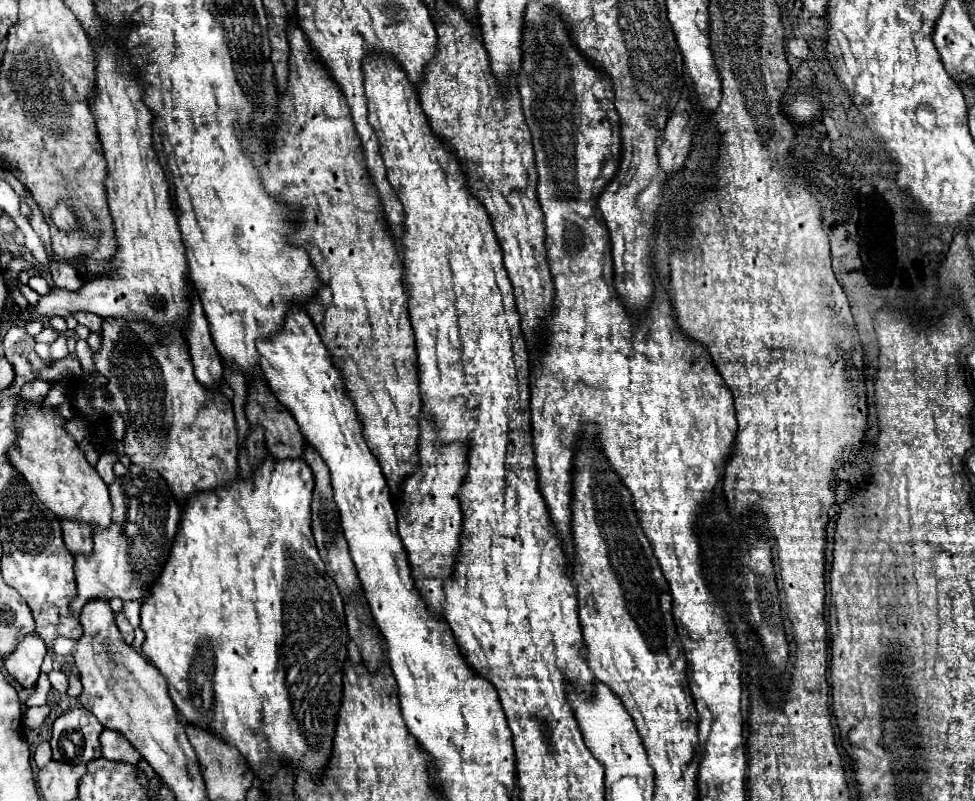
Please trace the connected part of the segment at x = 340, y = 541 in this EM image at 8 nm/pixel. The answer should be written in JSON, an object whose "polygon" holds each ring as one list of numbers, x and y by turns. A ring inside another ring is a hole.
{"polygon":[[308,445,308,453,304,455,304,461,310,465,310,469,312,469,312,473,314,473,314,481,316,481,314,499,312,499,312,531,314,531,314,539,316,539,320,557,322,557,322,561,326,563,326,571,328,571,328,575,336,581,340,593,358,591,360,581,358,581,358,577,356,577,356,569,354,569,354,563,352,563,350,553,348,553,348,543,346,543,344,533,342,533,342,527,340,527,338,509,336,509,334,499,332,499,332,485,330,485,328,467,324,465,322,457,320,457,310,445]]}

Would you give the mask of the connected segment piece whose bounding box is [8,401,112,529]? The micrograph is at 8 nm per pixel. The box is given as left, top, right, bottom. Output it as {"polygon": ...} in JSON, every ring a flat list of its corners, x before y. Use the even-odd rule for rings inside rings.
{"polygon":[[28,401,28,405,32,405,32,409,28,409,28,413,24,413,24,417,20,417,20,439,16,441,16,445,12,445,12,449,8,451,8,457,12,461,12,465,24,475,24,479,28,479,32,491,36,493,36,497,60,519,60,521,78,521,78,523,86,523,92,529,106,529,112,523,112,501,110,501,110,493,108,493,108,485,100,479,98,471,86,461,82,449,78,447,78,443,64,431,64,419,56,417,54,409,46,409,42,403,32,403]]}

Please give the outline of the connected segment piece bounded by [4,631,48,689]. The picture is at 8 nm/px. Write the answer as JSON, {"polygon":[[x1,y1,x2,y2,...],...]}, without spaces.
{"polygon":[[32,631,18,643,18,647,10,655,4,657,4,667,22,687,30,689,38,681,40,665,46,651,48,649,42,637,36,631]]}

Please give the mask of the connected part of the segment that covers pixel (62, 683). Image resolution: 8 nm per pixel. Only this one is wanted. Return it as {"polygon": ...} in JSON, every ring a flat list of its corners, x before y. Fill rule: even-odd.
{"polygon":[[52,669,52,671,48,673,48,679,50,679,50,683,52,683,54,689,66,693,66,689,68,689,68,677,66,677,64,671,60,671,60,669]]}

